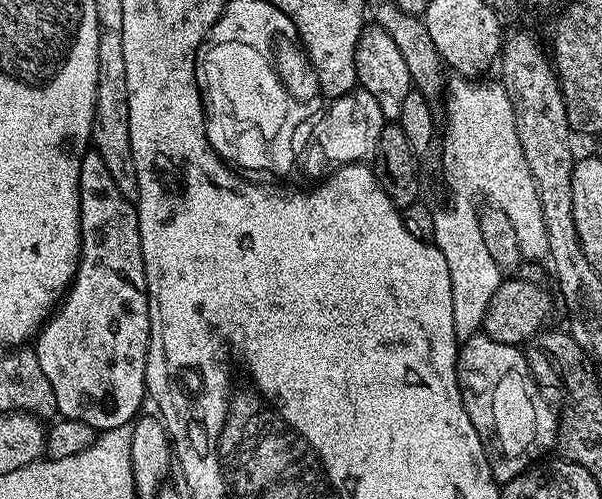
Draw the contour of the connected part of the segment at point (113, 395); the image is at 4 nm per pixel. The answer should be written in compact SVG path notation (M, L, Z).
M92 148L85 154L80 169L80 264L76 268L76 277L72 279L62 299L62 305L40 327L34 339L38 364L42 364L42 372L46 372L46 380L50 380L50 388L54 392L59 417L82 420L82 424L90 424L97 432L129 425L141 413L140 405L146 402L144 377L146 376L146 352L148 351L149 340L148 285L146 284L146 272L142 260L142 244L140 243L136 208L129 199L122 196L118 184L114 184L114 176L110 176L110 168L106 168L106 162L102 160L102 156L96 149Z

